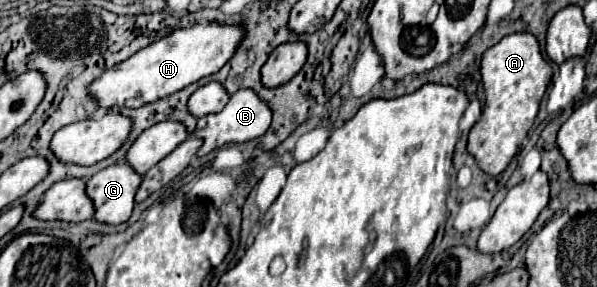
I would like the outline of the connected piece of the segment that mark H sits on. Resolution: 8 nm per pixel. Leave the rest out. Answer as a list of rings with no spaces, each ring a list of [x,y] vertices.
[[[209,21],[205,25],[193,25],[189,29],[177,29],[171,35],[151,43],[149,47],[137,51],[123,63],[107,69],[99,79],[91,83],[91,95],[97,99],[99,107],[141,107],[145,103],[173,95],[187,85],[199,81],[201,77],[217,73],[237,51],[237,43],[245,37],[245,27],[223,25]]]

